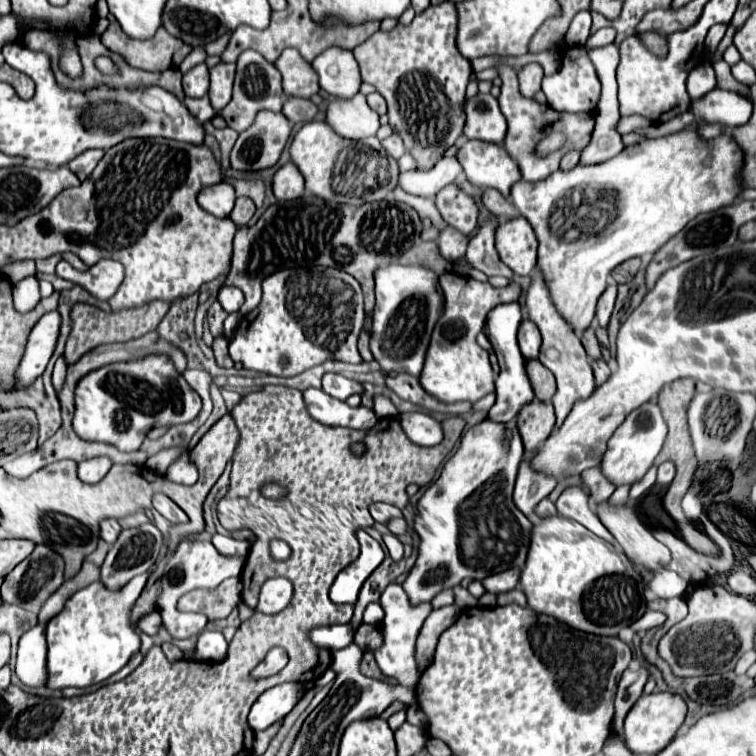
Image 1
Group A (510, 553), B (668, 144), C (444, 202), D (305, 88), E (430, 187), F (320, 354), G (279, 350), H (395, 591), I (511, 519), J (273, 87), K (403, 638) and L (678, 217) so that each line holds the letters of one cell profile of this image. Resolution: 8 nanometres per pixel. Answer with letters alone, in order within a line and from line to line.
A I
B L
C
D
E
F G
H K
J

